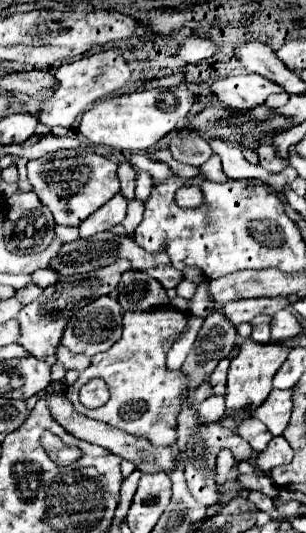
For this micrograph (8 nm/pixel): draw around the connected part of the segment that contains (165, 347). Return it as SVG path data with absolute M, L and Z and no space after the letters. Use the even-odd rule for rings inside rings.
M155 309L155 311L135 311L125 313L123 317L123 335L121 339L107 349L105 353L99 353L93 357L93 363L79 373L79 379L75 385L67 387L67 397L73 403L73 407L89 417L103 421L111 427L123 429L127 433L133 433L135 437L145 437L151 445L173 445L177 439L175 427L177 427L177 415L185 405L195 405L211 397L213 387L209 385L209 379L203 381L197 389L189 387L189 381L183 377L183 371L169 371L165 367L165 357L175 343L175 339L183 333L187 325L187 315L177 309ZM89 379L103 379L109 387L109 401L99 409L85 409L79 403L79 389ZM161 407L167 407L167 415L161 415Z

